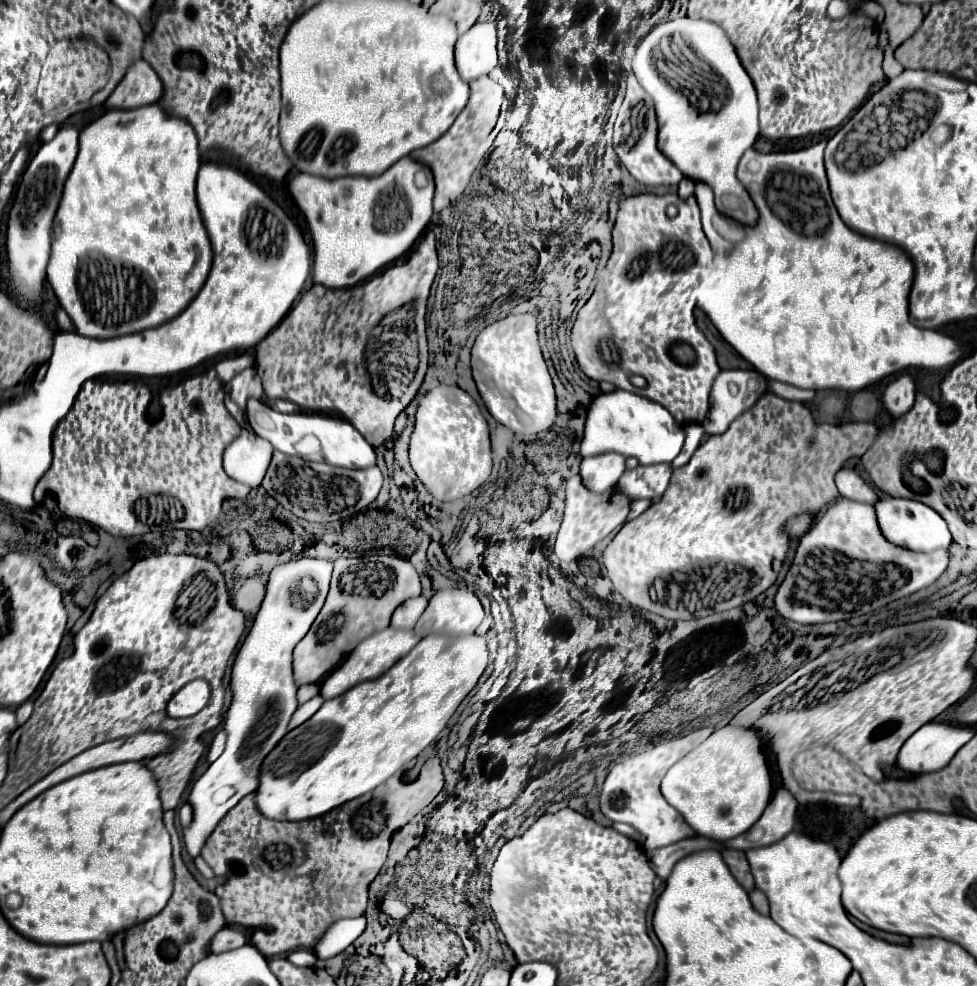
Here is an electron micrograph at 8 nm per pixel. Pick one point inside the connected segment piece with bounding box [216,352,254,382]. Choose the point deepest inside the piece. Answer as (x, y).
(228, 368)

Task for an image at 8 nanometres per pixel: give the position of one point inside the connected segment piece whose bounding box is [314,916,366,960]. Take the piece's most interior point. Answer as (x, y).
(341, 934)

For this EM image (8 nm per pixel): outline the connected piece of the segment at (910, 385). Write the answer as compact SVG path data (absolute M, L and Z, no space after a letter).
M902 374L892 384L888 384L884 392L884 406L892 416L904 414L914 404L914 392L916 384L910 374Z

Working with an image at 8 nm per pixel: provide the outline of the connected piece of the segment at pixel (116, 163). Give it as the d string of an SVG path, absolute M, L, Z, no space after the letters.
M148 104L134 110L110 110L80 132L78 156L64 184L60 208L54 218L56 222L52 228L52 252L50 252L50 262L48 262L48 282L60 306L68 312L78 334L102 340L102 338L116 338L116 336L126 336L126 334L142 332L148 328L156 328L168 322L170 318L176 318L182 310L186 310L186 306L202 290L212 266L212 248L210 248L210 240L202 224L198 206L196 206L198 170L200 170L200 150L198 150L198 138L196 138L194 128L186 120L166 114L158 104Z

